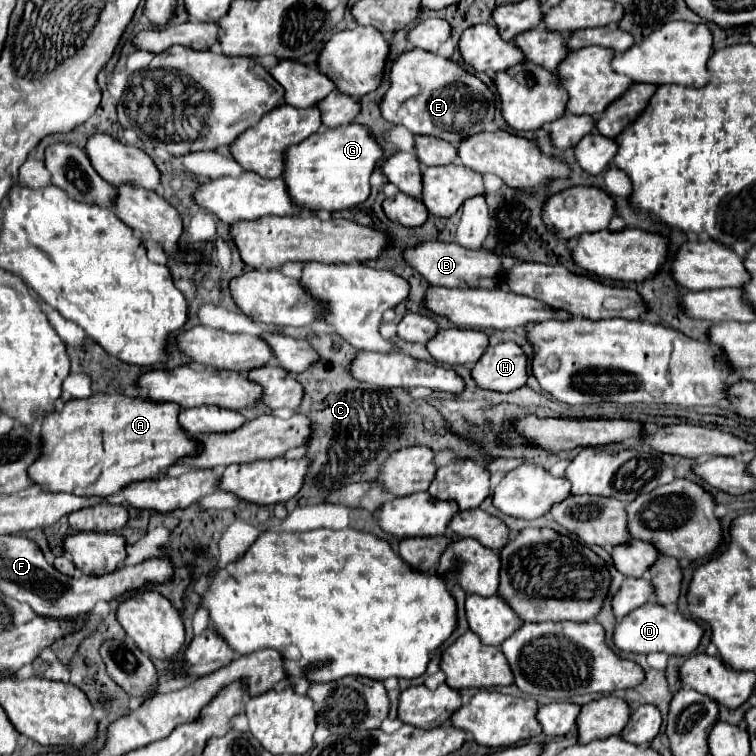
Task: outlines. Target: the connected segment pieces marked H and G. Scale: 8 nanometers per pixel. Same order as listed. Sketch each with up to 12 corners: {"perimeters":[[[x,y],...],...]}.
{"perimeters":[[[515,342],[491,344],[471,368],[481,390],[517,390],[527,356]],[[361,124],[285,150],[283,180],[309,212],[367,200],[381,154]]]}

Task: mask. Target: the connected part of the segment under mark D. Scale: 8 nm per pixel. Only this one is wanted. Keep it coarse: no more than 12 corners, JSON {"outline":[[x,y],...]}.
{"outline":[[647,602],[619,620],[623,652],[689,656],[703,630]]}

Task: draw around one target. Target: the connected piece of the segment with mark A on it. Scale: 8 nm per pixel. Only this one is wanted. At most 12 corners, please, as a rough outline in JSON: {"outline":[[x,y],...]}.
{"outline":[[67,400],[29,476],[115,494],[197,444],[177,404]]}

